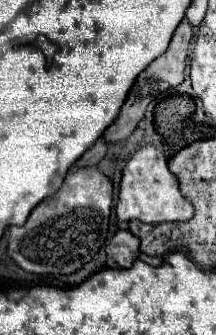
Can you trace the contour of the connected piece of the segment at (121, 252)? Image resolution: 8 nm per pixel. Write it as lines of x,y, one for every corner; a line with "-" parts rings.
118,231
106,247
106,255
120,267
130,267
138,259
140,241
130,231

